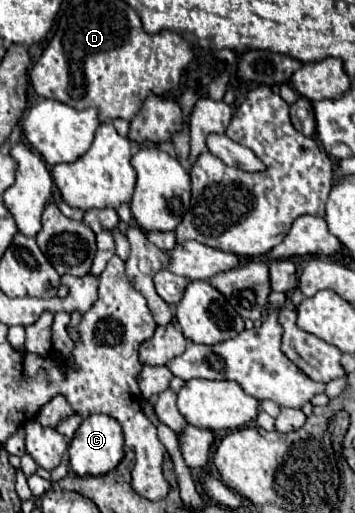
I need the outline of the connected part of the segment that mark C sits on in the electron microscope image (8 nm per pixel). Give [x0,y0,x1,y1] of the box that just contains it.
[68,413,124,477]

